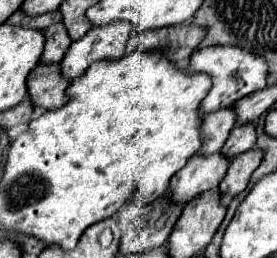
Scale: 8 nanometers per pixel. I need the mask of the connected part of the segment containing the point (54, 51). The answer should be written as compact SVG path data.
M56 23L56 25L50 25L46 31L44 31L44 37L46 37L46 43L44 43L44 51L42 51L42 57L40 57L40 63L44 65L54 65L54 63L60 63L62 61L62 55L64 51L70 47L70 37L66 33L66 27L62 23Z

